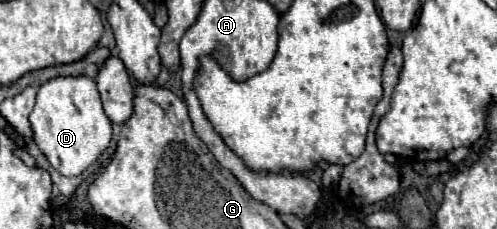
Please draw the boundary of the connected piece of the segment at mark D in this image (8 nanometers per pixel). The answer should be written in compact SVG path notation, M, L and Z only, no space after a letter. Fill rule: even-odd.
M58 76L48 82L44 82L36 96L36 106L30 112L30 126L34 132L34 142L46 154L48 162L64 176L78 176L82 174L96 158L108 148L108 142L112 138L112 126L108 116L102 110L100 94L96 90L96 82L88 76Z

